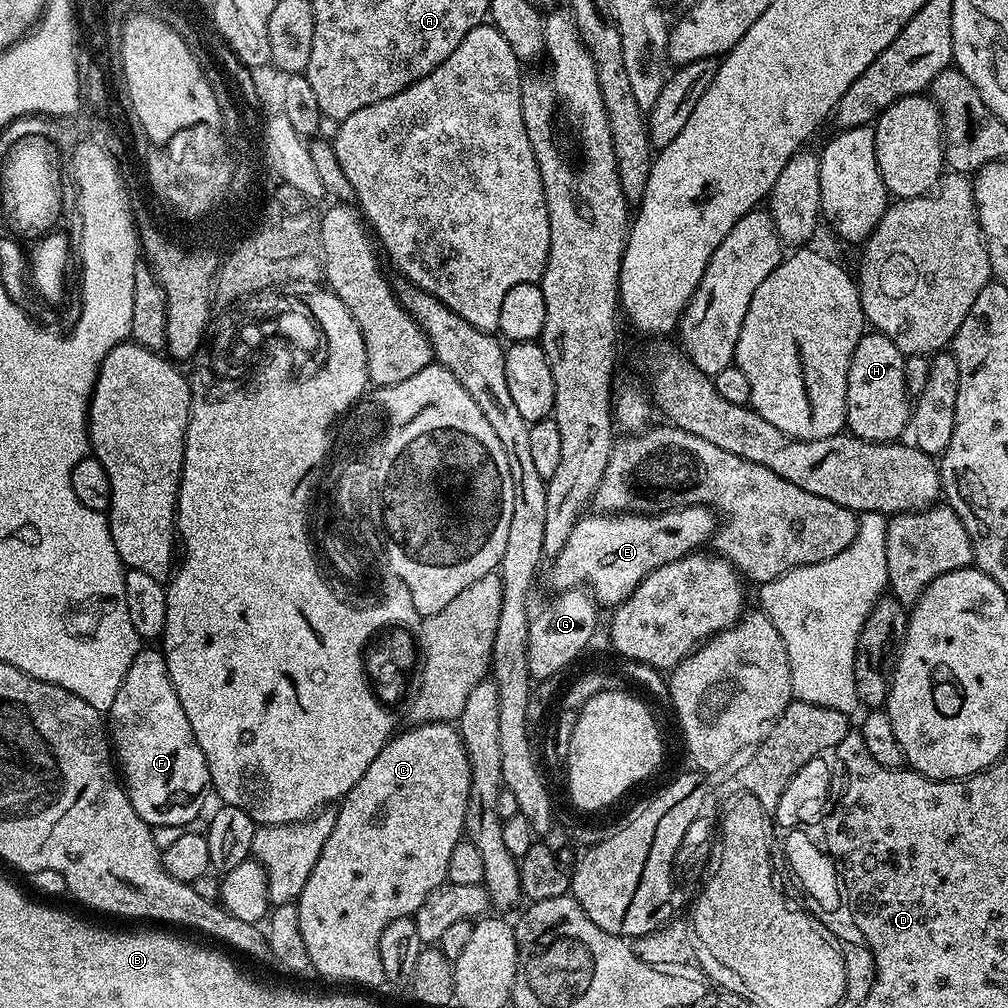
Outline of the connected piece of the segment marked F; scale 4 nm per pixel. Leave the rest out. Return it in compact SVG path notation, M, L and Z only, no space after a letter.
M141 647L134 662L130 662L130 670L126 670L126 678L122 678L118 694L114 694L114 706L107 710L106 724L110 729L110 743L122 773L124 790L134 810L148 825L152 828L184 828L195 816L205 811L204 800L200 795L204 788L206 792L210 784L206 758L202 754L202 746L198 746L194 738L194 730L190 730L190 718L186 718L182 702L178 702L178 694L174 694L174 682L170 682L170 670L166 670L166 658L159 647Z

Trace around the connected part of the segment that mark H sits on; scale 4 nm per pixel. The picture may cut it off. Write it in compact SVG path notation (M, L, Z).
M875 330L865 331L850 358L846 402L848 403L847 431L860 440L887 444L901 439L910 424L913 405L906 386L906 357L886 338Z

